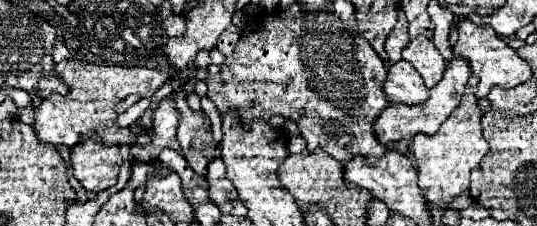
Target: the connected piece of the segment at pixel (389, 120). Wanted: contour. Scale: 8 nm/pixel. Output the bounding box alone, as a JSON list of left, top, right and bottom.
[373,56,471,144]

